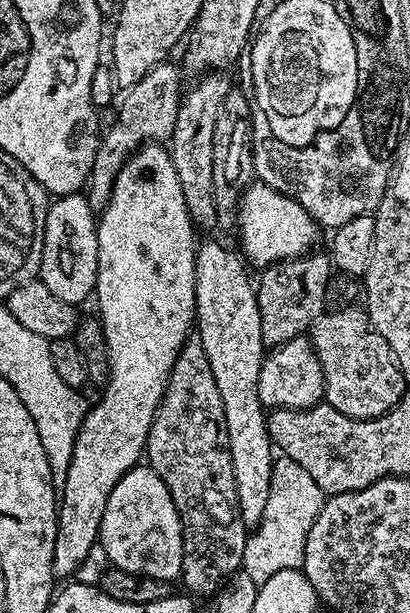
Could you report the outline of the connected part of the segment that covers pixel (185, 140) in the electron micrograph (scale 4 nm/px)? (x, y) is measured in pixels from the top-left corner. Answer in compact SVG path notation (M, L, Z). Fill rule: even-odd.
M223 71L205 75L201 79L204 81L197 88L188 94L185 93L170 137L174 174L178 174L178 186L182 186L182 198L186 202L186 210L197 229L212 228L216 224L218 205L214 184L214 124L224 95L230 87L230 81L224 76L227 75Z

